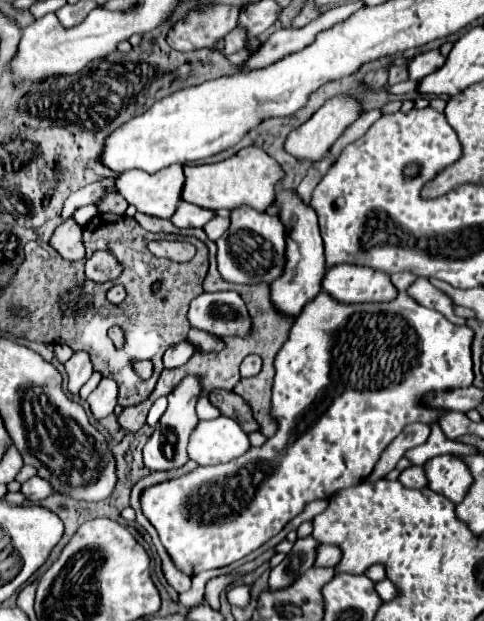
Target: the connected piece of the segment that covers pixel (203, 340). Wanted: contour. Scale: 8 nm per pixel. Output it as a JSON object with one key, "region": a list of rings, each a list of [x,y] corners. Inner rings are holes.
{"region":[[[192,328],[192,330],[188,332],[188,342],[190,342],[194,348],[204,350],[204,352],[218,352],[218,350],[224,348],[224,346],[222,346],[224,342],[222,342],[218,336],[212,336],[212,334],[202,332],[202,330],[196,330],[196,328]]]}

